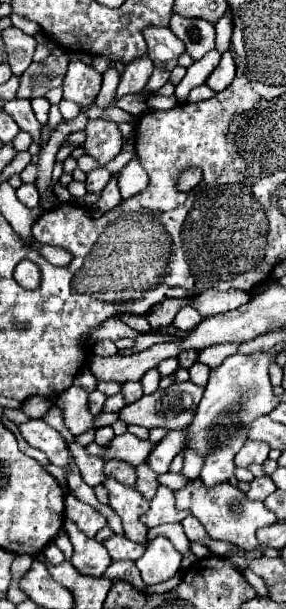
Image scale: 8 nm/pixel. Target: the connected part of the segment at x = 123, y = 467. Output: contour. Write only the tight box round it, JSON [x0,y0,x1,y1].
[105,459,137,485]

